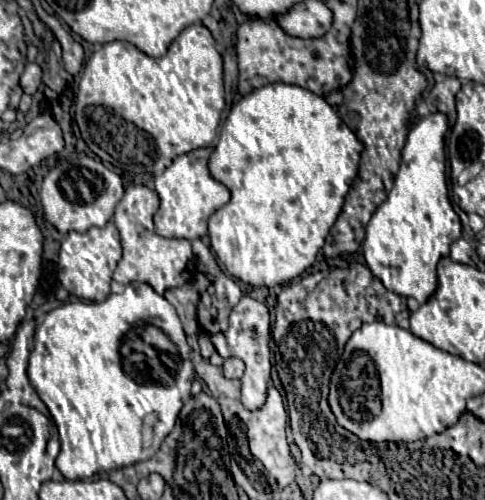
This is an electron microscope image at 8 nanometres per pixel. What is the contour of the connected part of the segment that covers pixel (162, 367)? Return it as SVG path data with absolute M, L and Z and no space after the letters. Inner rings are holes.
M131 282L121 294L109 294L105 302L67 301L51 310L45 316L45 322L35 330L27 374L31 385L49 408L49 414L59 433L61 447L55 466L67 480L83 480L102 471L125 468L151 458L159 450L165 436L173 430L181 408L190 397L195 372L191 364L191 348L187 346L185 332L175 314L175 308L149 284ZM145 326L157 326L173 342L173 352L163 352L151 344L145 344ZM151 412L157 412L153 440L151 446L143 446L143 418Z

